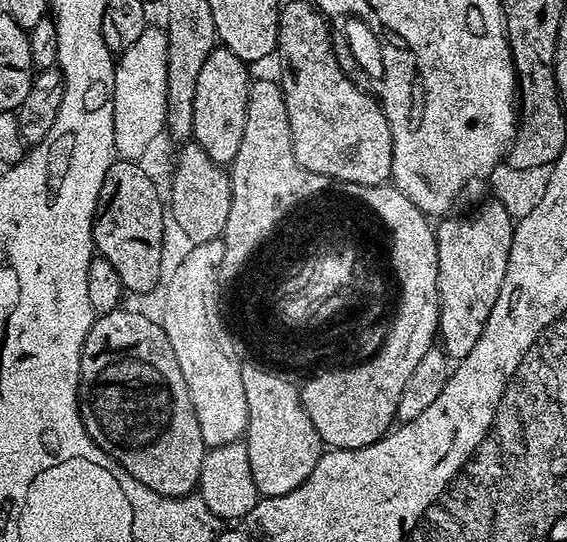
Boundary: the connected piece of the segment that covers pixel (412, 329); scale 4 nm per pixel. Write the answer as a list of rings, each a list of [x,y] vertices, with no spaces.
[[[364,186],[360,197],[384,220],[392,235],[390,255],[392,270],[398,277],[398,299],[388,336],[367,360],[346,368],[320,370],[303,381],[302,406],[329,449],[370,446],[388,435],[410,374],[418,370],[426,350],[437,343],[440,331],[438,246],[433,221],[394,186]]]

